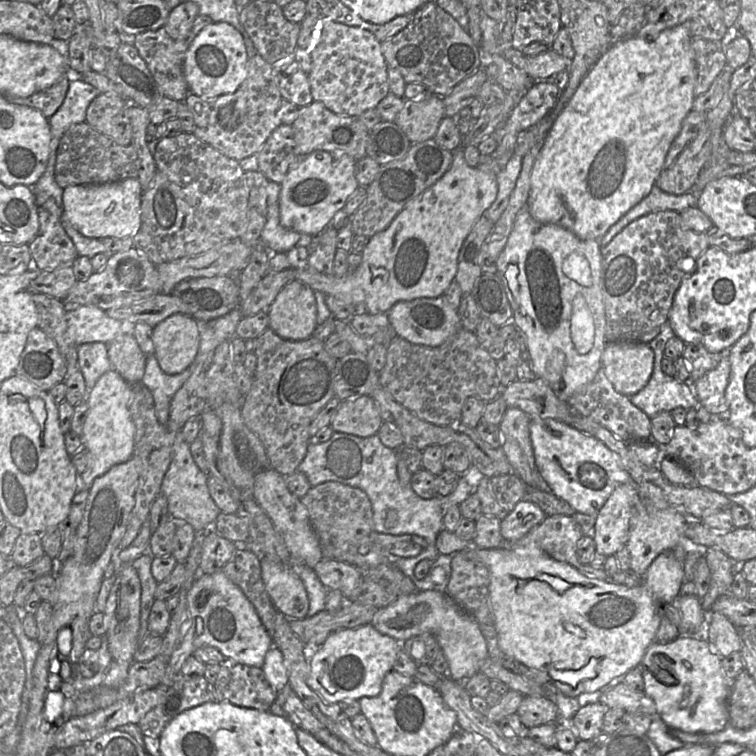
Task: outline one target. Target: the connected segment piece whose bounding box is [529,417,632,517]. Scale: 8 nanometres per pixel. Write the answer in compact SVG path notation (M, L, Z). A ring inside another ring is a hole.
M532 417L530 438L536 466L551 492L575 511L595 517L611 493L622 484L632 484L617 455L597 438L555 419Z

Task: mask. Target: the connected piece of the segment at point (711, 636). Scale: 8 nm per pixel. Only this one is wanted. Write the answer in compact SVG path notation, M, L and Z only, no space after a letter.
M708 612L707 628L707 641L722 657L740 652L740 630L726 616L719 612Z

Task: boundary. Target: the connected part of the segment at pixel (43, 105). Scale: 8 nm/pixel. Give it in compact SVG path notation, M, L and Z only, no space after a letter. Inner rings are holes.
M62 76L62 78L50 88L28 98L4 95L4 99L11 104L17 104L37 109L47 119L49 119L58 111L58 109L63 104L69 88L69 84L70 81L68 77Z

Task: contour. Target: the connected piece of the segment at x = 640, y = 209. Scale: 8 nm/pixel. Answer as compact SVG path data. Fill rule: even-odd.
M654 184L650 193L621 217L605 235L598 240L598 243L601 248L605 247L626 226L642 216L667 210L680 213L687 208L697 207L697 200L698 194L696 193L673 195L663 192Z

